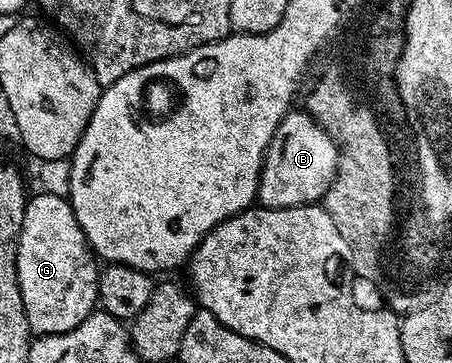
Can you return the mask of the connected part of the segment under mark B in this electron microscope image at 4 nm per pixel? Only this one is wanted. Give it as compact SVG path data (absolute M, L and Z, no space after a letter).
M291 111L276 127L262 160L262 174L258 180L257 204L263 209L283 209L321 202L338 175L339 145L329 137L325 125L319 124L305 111Z

